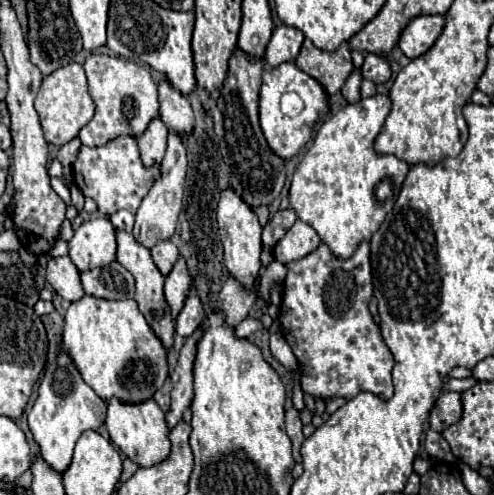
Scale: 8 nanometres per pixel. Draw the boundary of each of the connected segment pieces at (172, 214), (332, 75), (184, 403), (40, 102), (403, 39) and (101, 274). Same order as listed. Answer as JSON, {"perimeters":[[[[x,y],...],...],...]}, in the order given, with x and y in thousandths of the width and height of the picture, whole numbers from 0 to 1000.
{"perimeters":[[[[344,269],[340,273],[340,301],[328,321],[328,362],[320,362],[308,374],[308,382],[287,402],[287,410],[275,426],[275,451],[271,451],[267,475],[296,503],[308,503],[312,495],[320,495],[352,475],[360,430],[364,430],[368,386],[372,386],[372,358],[377,358],[377,297],[360,273]]],[[[615,79],[611,99],[595,119],[595,127],[615,147],[648,164],[648,172],[656,172],[664,192],[684,188],[700,168],[704,152],[713,147],[713,119],[700,87],[692,87],[688,99],[680,103],[652,103],[628,79]]],[[[393,669],[377,685],[377,693],[364,709],[360,737],[356,737],[352,754],[344,758],[348,810],[344,810],[344,830],[336,834],[340,867],[348,867],[368,846],[368,830],[381,826],[381,810],[389,810],[389,721],[397,717],[397,673],[405,673],[405,669]]],[[[138,127],[97,156],[89,156],[81,184],[73,192],[69,216],[81,232],[89,281],[105,293],[130,293],[142,281],[158,277],[158,265],[186,240],[190,232],[190,204],[178,192],[178,172],[174,172],[174,147],[162,127]]],[[[895,30],[838,34],[826,46],[826,55],[814,63],[806,95],[814,99],[814,107],[826,119],[850,115],[879,91],[887,71],[895,67],[895,55],[899,55],[899,34]]],[[[239,527],[166,547],[162,572],[174,596],[211,604],[259,604],[271,592],[271,560]]]]}

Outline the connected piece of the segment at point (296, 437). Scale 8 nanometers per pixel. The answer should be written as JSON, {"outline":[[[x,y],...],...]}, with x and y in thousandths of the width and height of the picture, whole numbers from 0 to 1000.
{"outline":[[[591,822],[579,830],[579,875],[591,891],[591,911],[595,911],[595,927],[607,935],[607,903],[615,895],[615,879],[611,879],[611,851],[607,851],[607,834]]]}

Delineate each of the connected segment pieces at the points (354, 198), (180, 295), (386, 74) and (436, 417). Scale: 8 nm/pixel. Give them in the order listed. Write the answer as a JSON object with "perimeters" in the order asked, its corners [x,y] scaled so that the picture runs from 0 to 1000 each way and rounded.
{"perimeters":[[[[757,192],[692,216],[652,248],[591,358],[583,402],[595,430],[607,446],[636,459],[680,523],[709,523],[733,487],[749,487],[781,430],[798,418],[830,341],[798,313],[765,313],[753,301],[785,220],[785,192]]],[[[364,519],[360,531],[352,535],[348,552],[336,560],[336,576],[332,576],[332,592],[336,592],[336,608],[340,616],[348,620],[348,636],[356,640],[356,632],[368,624],[372,616],[372,604],[385,588],[385,572],[389,572],[389,560],[381,552],[381,539],[377,539],[377,527]]],[[[745,107],[737,115],[737,131],[733,131],[733,160],[749,160],[753,168],[781,168],[789,160],[794,143],[789,143],[789,131],[781,123],[781,115],[769,115],[769,111],[753,111]]],[[[891,794],[874,830],[870,830],[870,867],[899,871],[907,859],[919,859],[935,842],[931,794]]]]}

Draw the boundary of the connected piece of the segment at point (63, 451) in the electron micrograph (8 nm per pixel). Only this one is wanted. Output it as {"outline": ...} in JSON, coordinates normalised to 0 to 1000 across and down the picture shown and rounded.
{"outline":[[[117,693],[113,725],[109,733],[93,733],[77,802],[57,834],[57,859],[61,871],[69,875],[69,887],[81,899],[81,915],[89,931],[97,931],[105,947],[126,956],[138,943],[138,931],[146,931],[146,911],[162,875],[174,867],[194,871],[211,855],[211,842],[215,842],[215,810],[202,806],[190,794],[190,786],[170,774],[146,721],[130,705],[130,697]]]}

